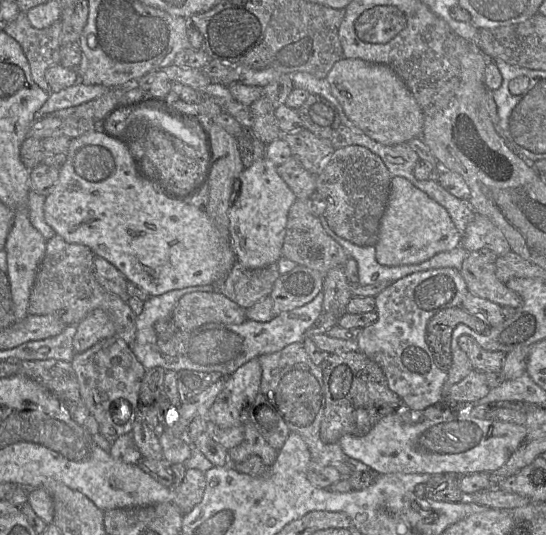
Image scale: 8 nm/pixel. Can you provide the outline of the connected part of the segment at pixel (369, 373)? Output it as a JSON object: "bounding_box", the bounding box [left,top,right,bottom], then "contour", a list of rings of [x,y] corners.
{"bounding_box":[320,351,404,443],"contour":[[[360,351],[329,354],[320,364],[324,381],[325,409],[320,424],[320,438],[337,443],[345,434],[363,436],[383,417],[404,406],[388,386],[380,366]]]}

